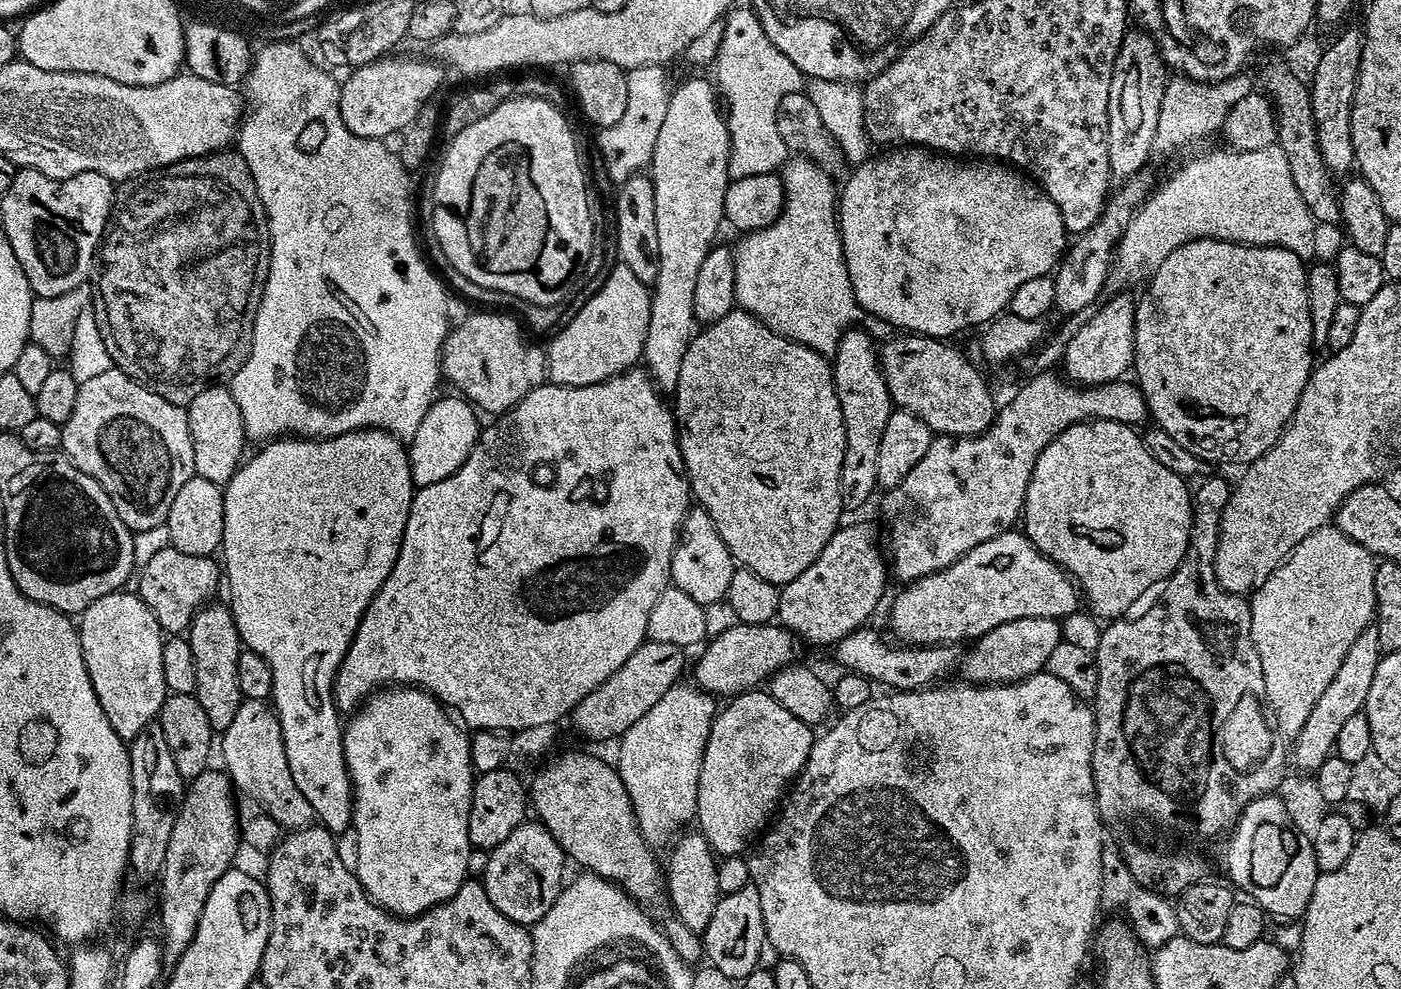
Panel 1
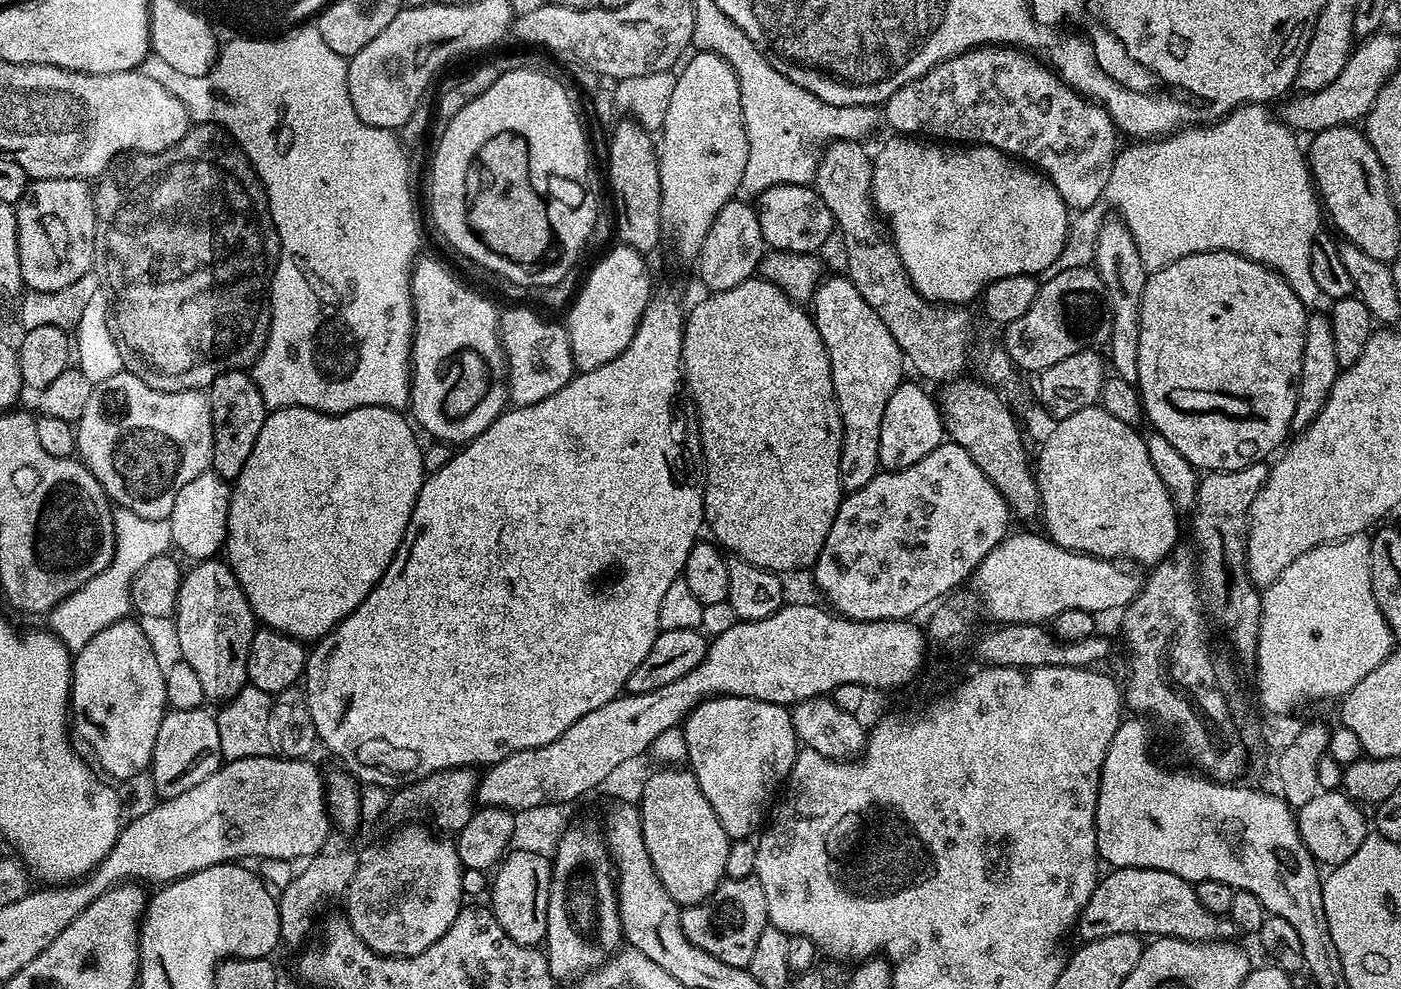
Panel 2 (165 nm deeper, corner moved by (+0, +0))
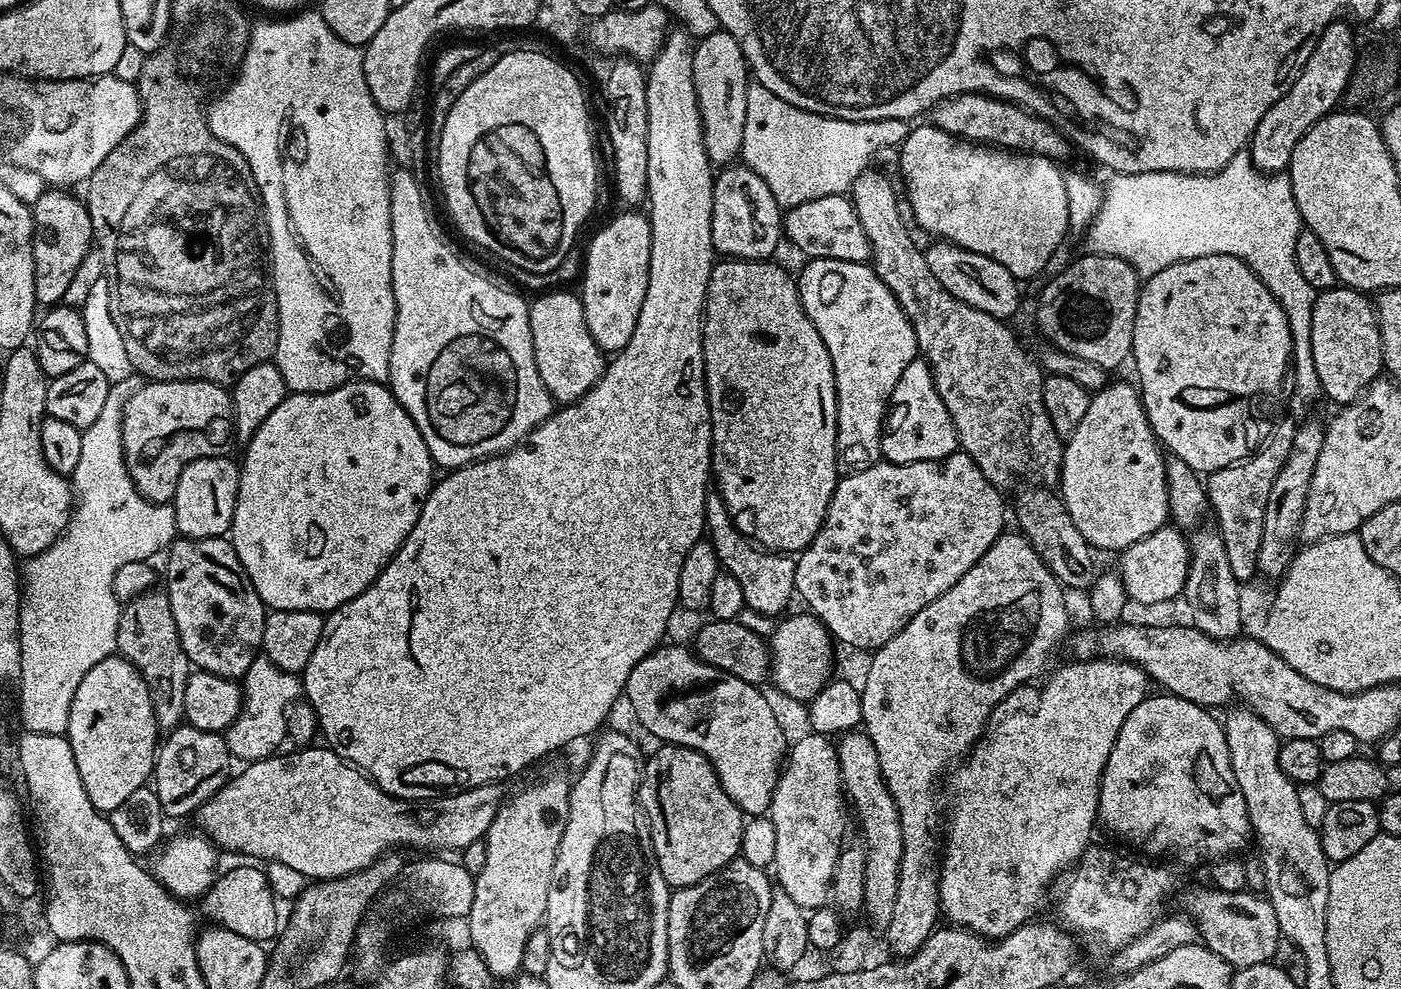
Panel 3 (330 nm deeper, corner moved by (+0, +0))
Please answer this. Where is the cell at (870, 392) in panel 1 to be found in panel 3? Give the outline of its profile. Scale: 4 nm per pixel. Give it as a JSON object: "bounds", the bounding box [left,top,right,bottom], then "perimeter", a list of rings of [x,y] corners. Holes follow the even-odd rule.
{"bounds":[798,258,917,476],"perimeter":[[[822,258],[809,259],[808,265],[798,275],[800,301],[814,322],[814,330],[822,334],[822,342],[826,342],[826,350],[830,354],[830,362],[834,366],[834,382],[836,383],[836,471],[849,476],[862,470],[870,470],[870,466],[881,463],[880,433],[884,431],[884,414],[888,410],[888,399],[894,394],[894,386],[898,386],[898,378],[902,378],[902,370],[917,359],[916,335],[914,326],[906,318],[902,306],[898,306],[898,298],[890,294],[886,282],[878,278],[871,263],[842,262]]]}

